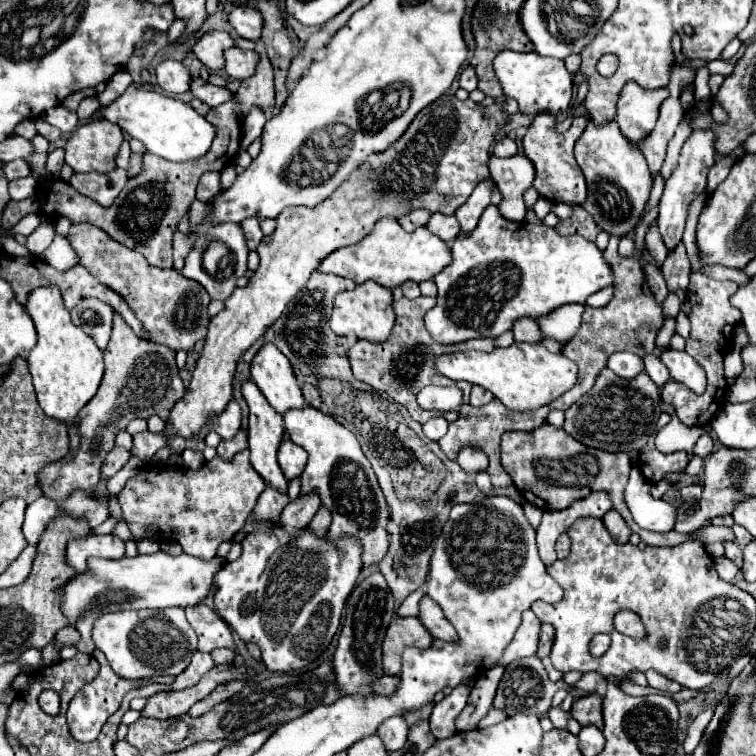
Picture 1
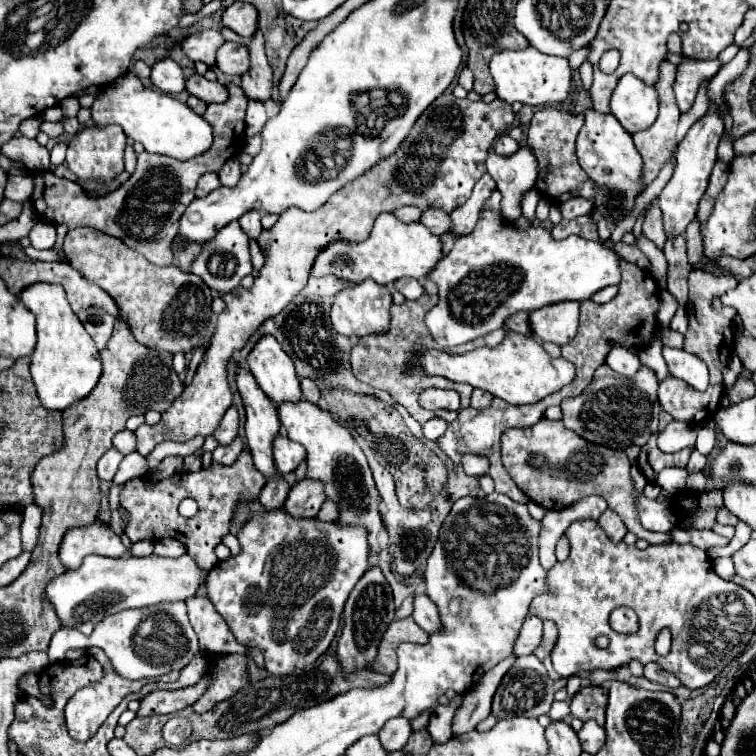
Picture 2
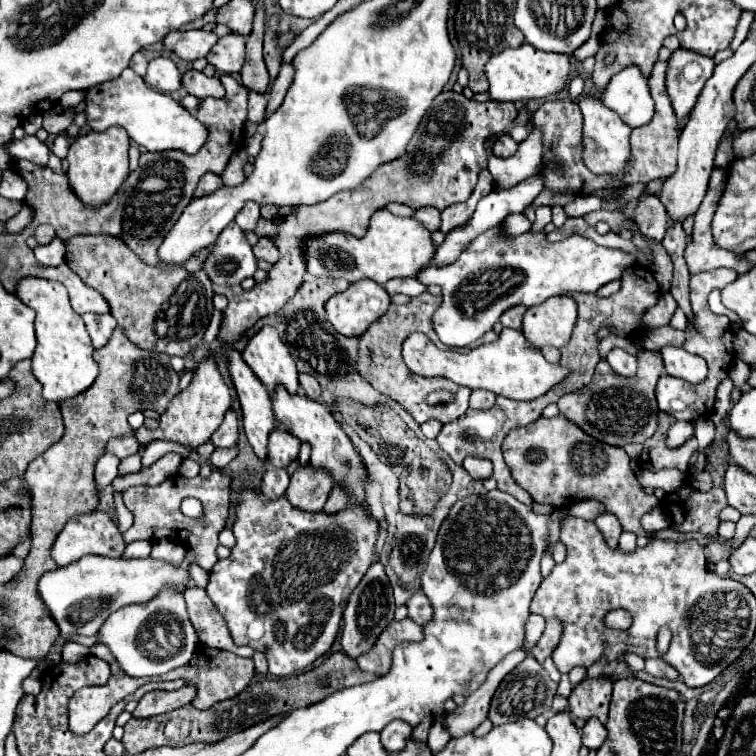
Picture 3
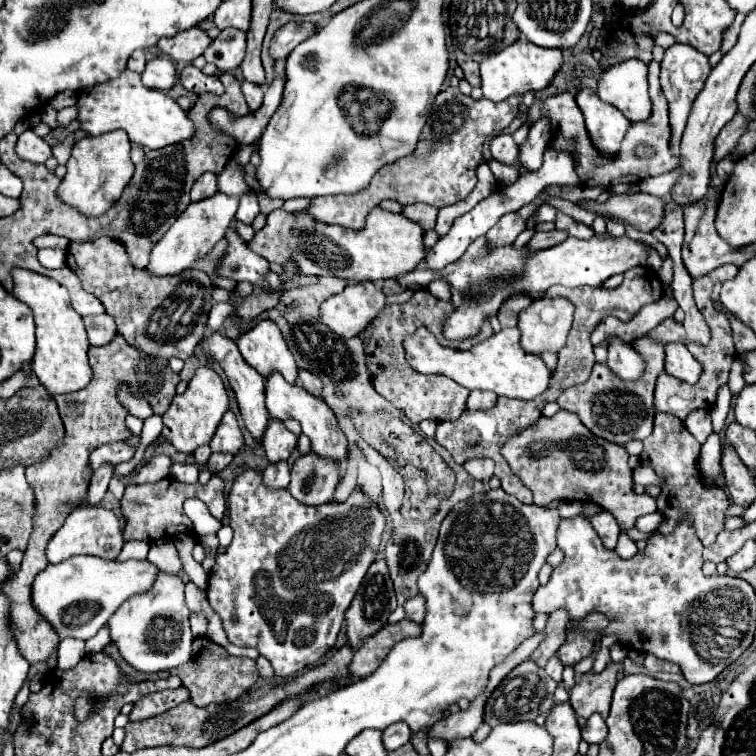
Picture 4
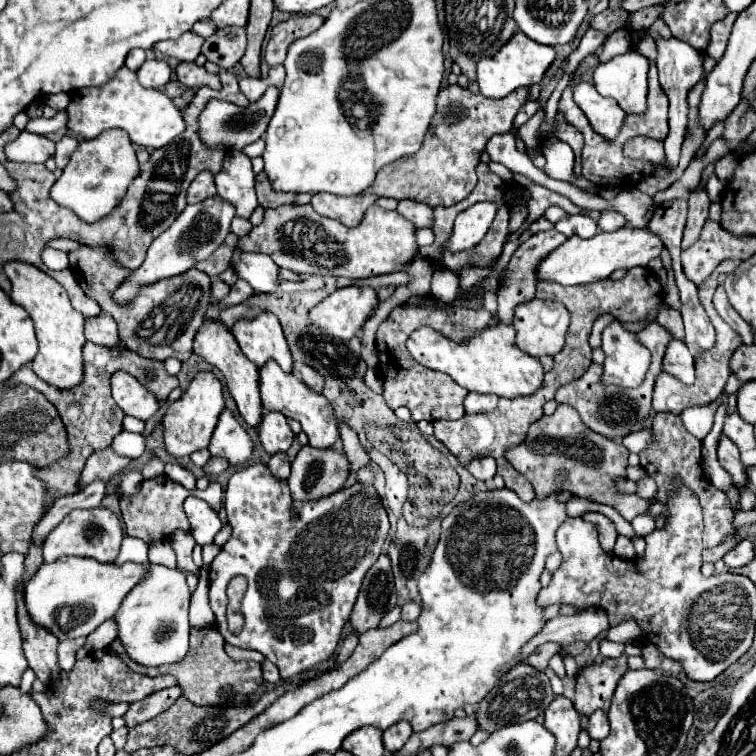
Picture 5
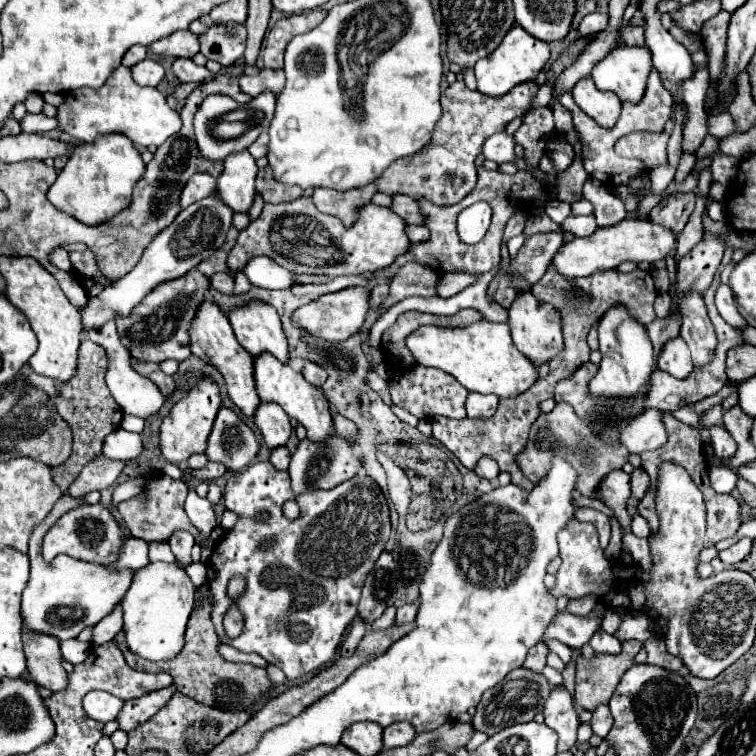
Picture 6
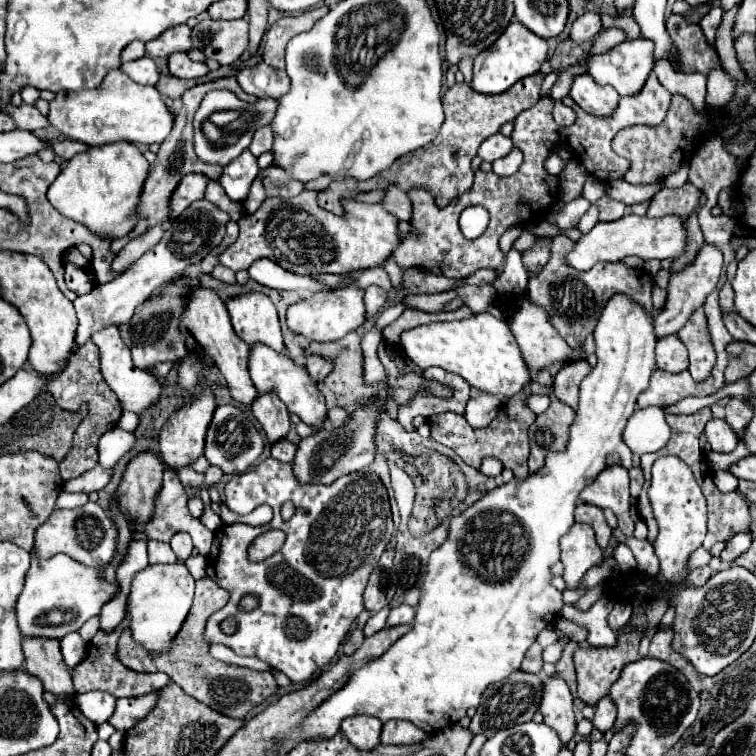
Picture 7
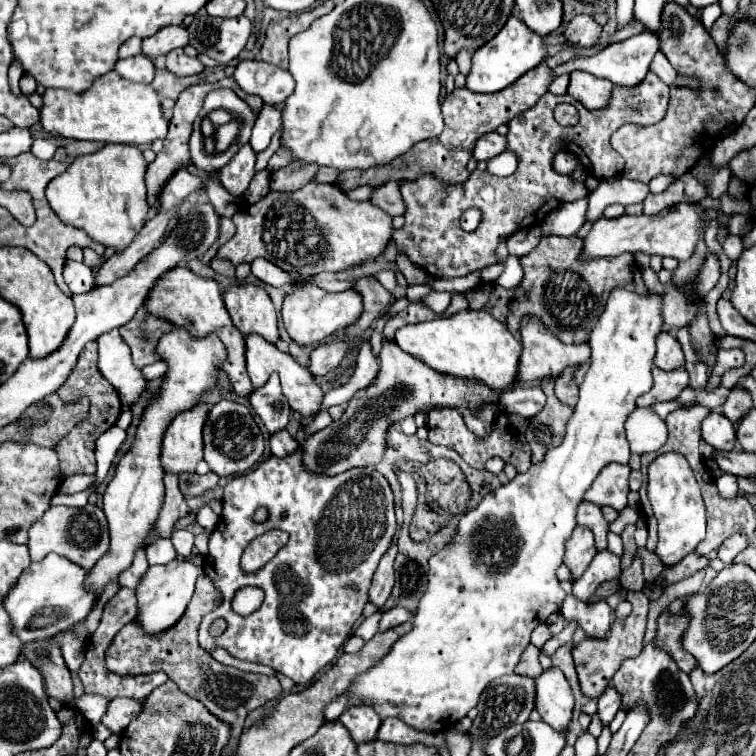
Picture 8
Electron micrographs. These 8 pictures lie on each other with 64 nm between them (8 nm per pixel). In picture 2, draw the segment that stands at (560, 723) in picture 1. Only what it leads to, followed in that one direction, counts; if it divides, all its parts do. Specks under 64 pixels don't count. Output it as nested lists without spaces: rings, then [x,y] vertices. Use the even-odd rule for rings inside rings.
[[[556,700],[556,702],[552,704],[552,708],[550,708],[550,718],[552,718],[552,720],[564,720],[564,718],[568,718],[568,716],[570,716],[568,702]]]

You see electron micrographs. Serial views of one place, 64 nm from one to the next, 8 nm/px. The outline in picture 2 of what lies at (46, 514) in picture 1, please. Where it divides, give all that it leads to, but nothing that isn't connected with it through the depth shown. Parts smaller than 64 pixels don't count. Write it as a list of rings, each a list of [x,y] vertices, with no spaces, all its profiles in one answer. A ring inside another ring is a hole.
[[[30,504],[24,508],[24,520],[22,520],[22,550],[24,552],[32,552],[36,544],[40,518],[42,518],[42,512],[38,510],[38,506]]]

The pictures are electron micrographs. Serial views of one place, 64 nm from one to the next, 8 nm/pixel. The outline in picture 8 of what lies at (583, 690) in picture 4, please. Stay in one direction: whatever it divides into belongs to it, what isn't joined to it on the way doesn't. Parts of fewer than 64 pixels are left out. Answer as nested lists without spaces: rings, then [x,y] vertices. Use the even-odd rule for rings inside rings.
[[[640,591],[640,602],[636,602],[632,612],[622,618],[622,620],[614,620],[610,624],[610,630],[604,638],[584,638],[580,644],[576,644],[572,648],[572,656],[574,656],[574,664],[576,664],[576,672],[580,678],[580,686],[582,692],[590,698],[598,698],[604,688],[610,684],[612,676],[616,674],[616,670],[620,668],[622,660],[626,660],[628,656],[638,656],[640,648],[642,648],[642,640],[644,640],[644,630],[646,630],[650,600]]]

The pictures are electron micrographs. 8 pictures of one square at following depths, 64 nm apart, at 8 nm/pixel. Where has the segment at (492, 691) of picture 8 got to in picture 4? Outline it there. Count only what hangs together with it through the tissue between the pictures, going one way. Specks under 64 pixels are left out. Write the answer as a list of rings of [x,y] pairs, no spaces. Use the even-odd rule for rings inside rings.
[[[532,660],[522,662],[516,666],[498,686],[498,692],[492,692],[486,700],[484,708],[484,722],[492,728],[506,722],[520,722],[520,720],[534,720],[540,714],[546,714],[554,704],[554,688],[556,682],[544,672],[544,668],[538,668]]]

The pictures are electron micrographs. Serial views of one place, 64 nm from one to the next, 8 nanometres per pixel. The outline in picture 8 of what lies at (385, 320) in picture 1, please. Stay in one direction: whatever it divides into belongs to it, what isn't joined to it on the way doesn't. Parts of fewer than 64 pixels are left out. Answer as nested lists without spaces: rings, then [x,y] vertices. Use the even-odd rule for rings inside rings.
[[[302,278],[292,286],[292,292],[284,296],[282,302],[282,320],[288,336],[304,346],[304,344],[318,344],[326,340],[330,334],[346,328],[348,324],[356,322],[362,310],[362,298],[356,290],[344,290],[344,292],[328,292],[316,286],[314,282]]]

